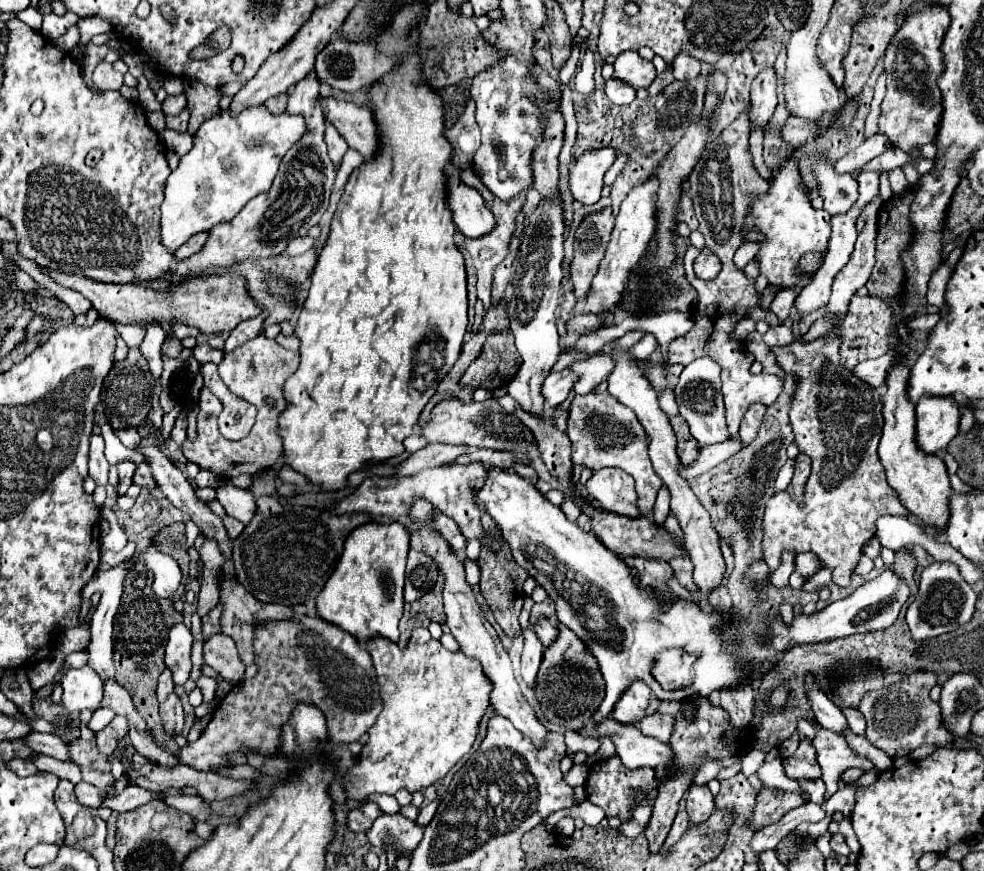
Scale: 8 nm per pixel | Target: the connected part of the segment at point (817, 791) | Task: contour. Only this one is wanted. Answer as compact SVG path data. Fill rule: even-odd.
M816 779L816 781L800 781L802 789L810 795L810 801L822 805L826 803L826 785L822 779Z

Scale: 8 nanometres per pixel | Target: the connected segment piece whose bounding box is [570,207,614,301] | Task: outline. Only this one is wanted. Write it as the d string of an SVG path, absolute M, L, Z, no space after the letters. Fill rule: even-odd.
M612 207L588 213L574 231L574 255L570 263L570 281L578 301L584 301L594 273L606 253L610 233L614 227Z

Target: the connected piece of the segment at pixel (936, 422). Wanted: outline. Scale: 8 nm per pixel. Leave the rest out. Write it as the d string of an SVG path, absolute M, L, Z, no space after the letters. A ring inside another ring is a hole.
M922 397L916 419L920 447L926 453L938 453L958 435L960 403L954 397Z

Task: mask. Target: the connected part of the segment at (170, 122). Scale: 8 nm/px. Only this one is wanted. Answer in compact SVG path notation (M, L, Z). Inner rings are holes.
M184 109L180 115L166 115L166 125L178 133L184 133L188 127L188 109Z

